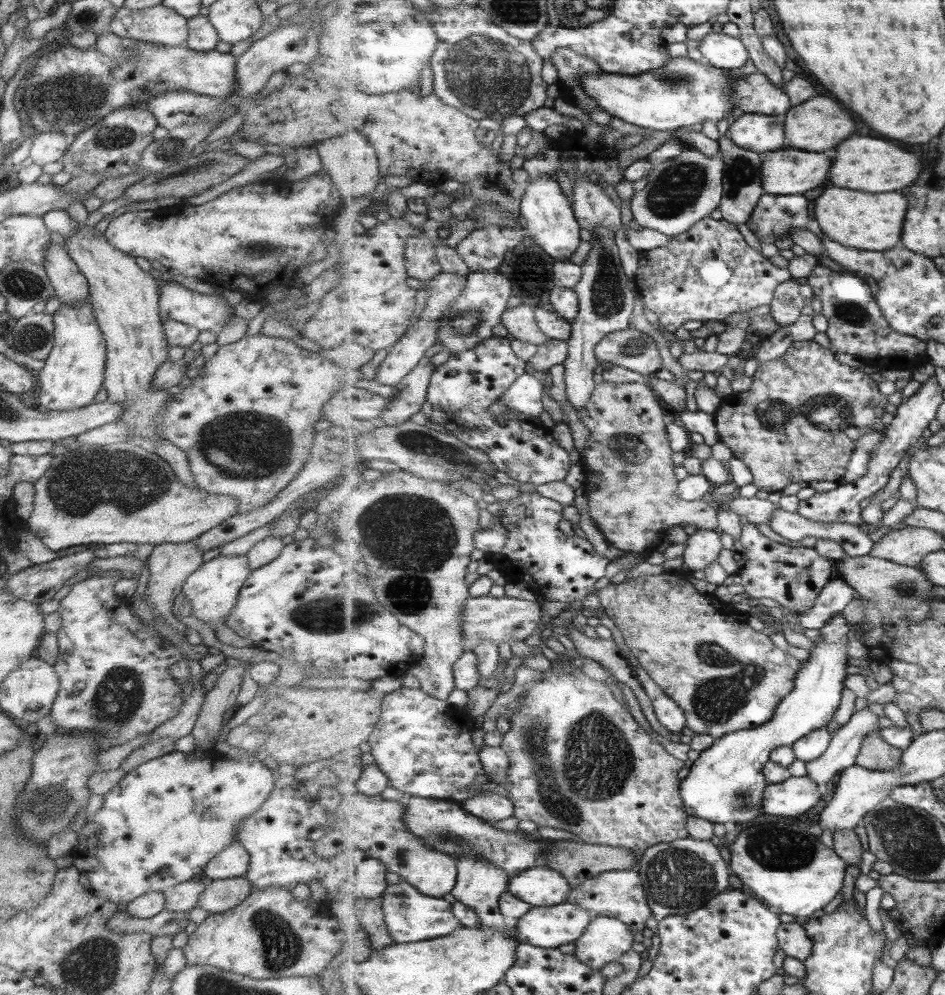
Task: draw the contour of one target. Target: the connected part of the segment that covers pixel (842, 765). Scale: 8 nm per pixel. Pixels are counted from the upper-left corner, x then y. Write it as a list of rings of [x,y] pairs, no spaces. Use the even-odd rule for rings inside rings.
[[[870,708],[857,712],[850,724],[835,733],[830,749],[824,756],[806,762],[807,775],[824,789],[838,772],[858,765],[857,758],[862,753],[864,742],[871,734],[882,729],[880,719]]]

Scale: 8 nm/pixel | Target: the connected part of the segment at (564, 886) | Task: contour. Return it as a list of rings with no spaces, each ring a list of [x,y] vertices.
[[[546,864],[530,867],[511,877],[509,891],[534,907],[556,906],[566,902],[572,885],[564,874]]]

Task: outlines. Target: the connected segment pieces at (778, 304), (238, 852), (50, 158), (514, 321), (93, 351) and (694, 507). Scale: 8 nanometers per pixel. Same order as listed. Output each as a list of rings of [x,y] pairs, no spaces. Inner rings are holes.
[[[788,280],[778,288],[771,314],[782,329],[796,324],[805,312],[807,300],[800,294],[800,288],[802,284],[798,280]]]
[[[233,842],[207,862],[205,872],[213,880],[245,877],[249,864],[249,852],[240,843]]]
[[[50,131],[35,134],[29,161],[43,166],[50,162],[58,162],[64,156],[70,145],[70,138],[62,132]]]
[[[524,303],[515,308],[509,308],[502,317],[502,322],[515,338],[542,347],[550,338],[540,328],[536,311],[535,306]]]
[[[91,302],[61,303],[53,314],[53,325],[52,351],[45,366],[36,372],[40,380],[37,406],[48,411],[67,411],[92,404],[96,393],[103,388],[107,344]]]
[[[604,381],[597,386],[590,404],[583,410],[582,418],[592,432],[581,460],[587,476],[585,488],[589,495],[590,515],[608,544],[646,557],[656,548],[664,528],[679,524],[694,524],[704,530],[721,528],[720,508],[708,499],[686,501],[678,495],[681,481],[676,476],[677,463],[672,460],[675,450],[669,435],[669,415],[664,414],[660,394],[651,384]]]

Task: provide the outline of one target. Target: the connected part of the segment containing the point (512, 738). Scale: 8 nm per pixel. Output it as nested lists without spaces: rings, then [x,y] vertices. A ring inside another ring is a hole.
[[[552,655],[551,657],[551,669],[542,673],[542,678],[529,685],[524,692],[526,698],[522,700],[522,708],[514,714],[511,722],[512,730],[505,735],[500,746],[506,750],[506,753],[510,755],[510,761],[512,761],[510,772],[508,772],[509,777],[503,785],[509,790],[511,799],[515,802],[515,816],[520,821],[533,821],[540,827],[550,827],[574,833],[583,839],[584,843],[628,848],[637,854],[640,862],[645,857],[646,851],[657,844],[690,838],[688,822],[691,814],[685,805],[683,779],[680,778],[680,772],[684,770],[684,760],[678,760],[662,744],[654,740],[650,732],[646,728],[642,728],[642,724],[636,720],[636,716],[632,714],[629,706],[624,706],[614,696],[612,688],[608,688],[605,682],[598,682],[598,680],[590,678],[582,668],[574,664],[568,665],[568,662],[561,662]]]

